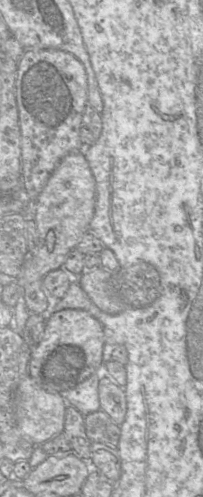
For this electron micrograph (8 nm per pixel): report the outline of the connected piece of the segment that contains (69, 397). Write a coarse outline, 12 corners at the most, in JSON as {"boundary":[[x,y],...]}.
{"boundary":[[103,369],[62,392],[84,416],[100,410],[98,384]]}

